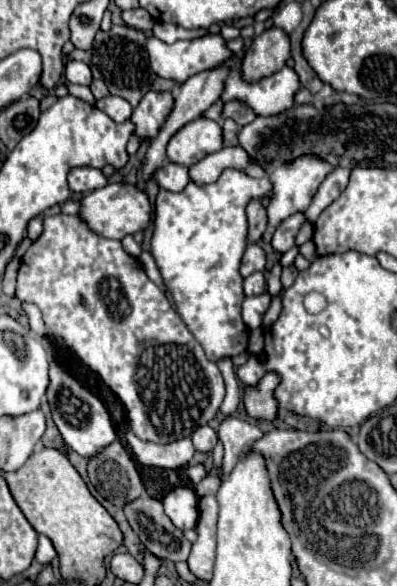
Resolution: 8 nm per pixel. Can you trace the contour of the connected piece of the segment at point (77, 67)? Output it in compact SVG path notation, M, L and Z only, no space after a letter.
M68 61L66 63L66 81L78 83L78 85L90 85L92 83L90 67L82 61Z

